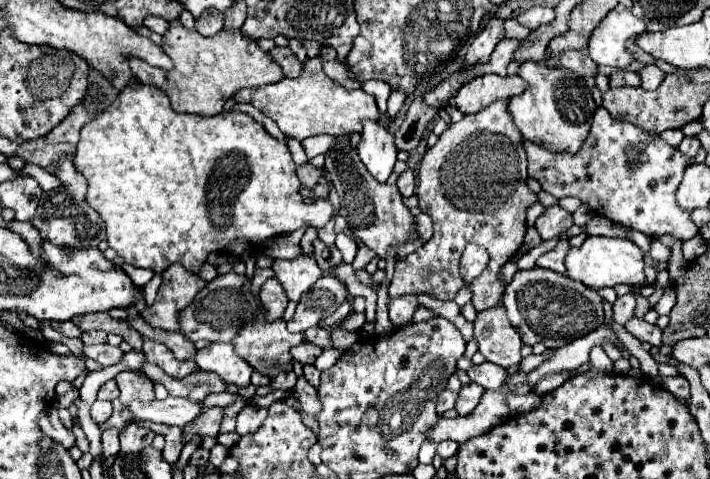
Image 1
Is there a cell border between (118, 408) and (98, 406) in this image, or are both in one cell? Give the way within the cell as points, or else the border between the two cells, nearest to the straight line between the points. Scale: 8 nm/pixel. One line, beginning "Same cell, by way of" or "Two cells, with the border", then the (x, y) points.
Two cells, with the border (99, 426), (100, 424), (103, 424), (110, 419), (113, 412), (111, 402)

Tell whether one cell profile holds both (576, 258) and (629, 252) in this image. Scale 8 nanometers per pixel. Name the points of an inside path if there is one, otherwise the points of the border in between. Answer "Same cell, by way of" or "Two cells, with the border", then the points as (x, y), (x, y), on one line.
Same cell, by way of (603, 255)

